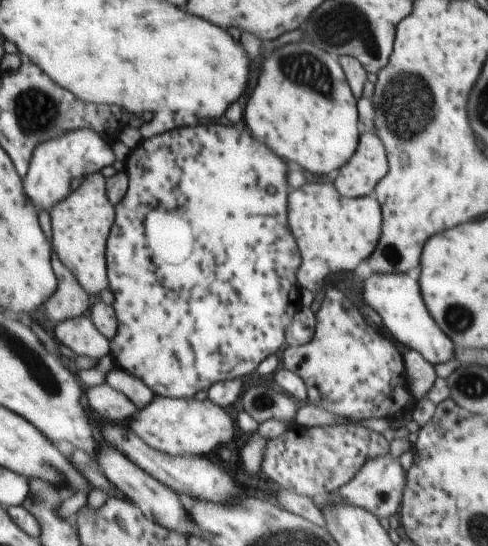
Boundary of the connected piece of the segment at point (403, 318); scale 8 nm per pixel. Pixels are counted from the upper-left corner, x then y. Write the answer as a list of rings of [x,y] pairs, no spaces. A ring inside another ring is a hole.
[[[372,272],[363,281],[362,293],[363,301],[378,314],[383,324],[382,328],[392,333],[392,337],[396,337],[398,344],[418,352],[422,359],[431,363],[433,367],[454,357],[454,345],[430,317],[423,296],[419,292],[418,278],[414,273]]]

